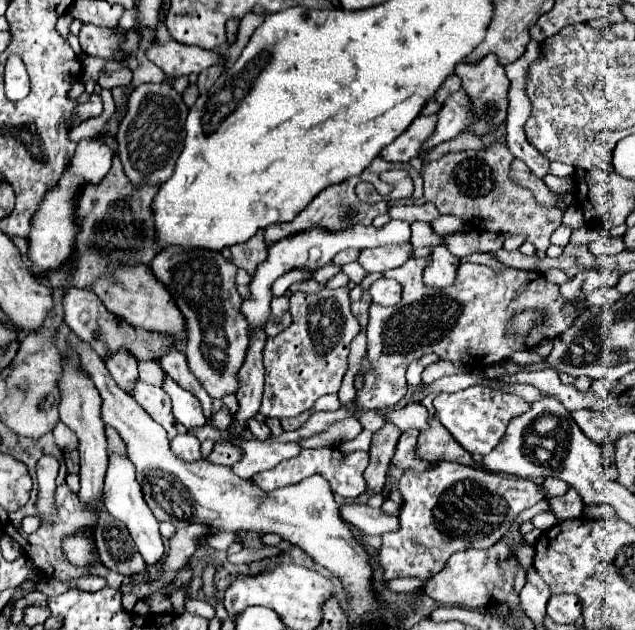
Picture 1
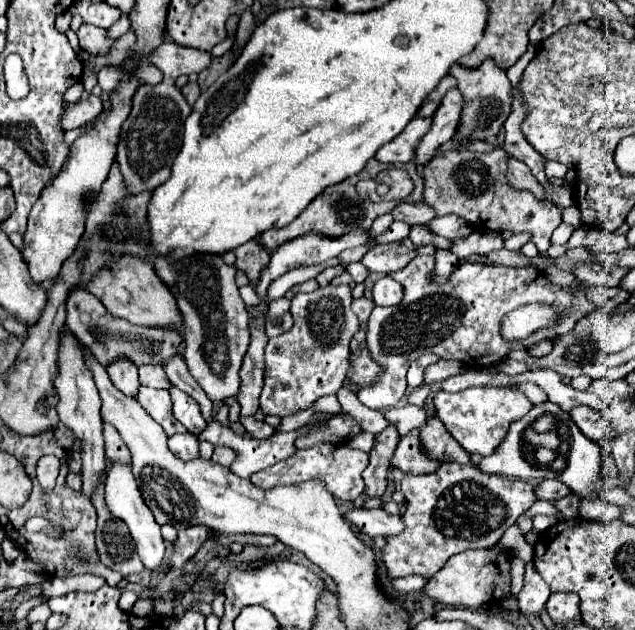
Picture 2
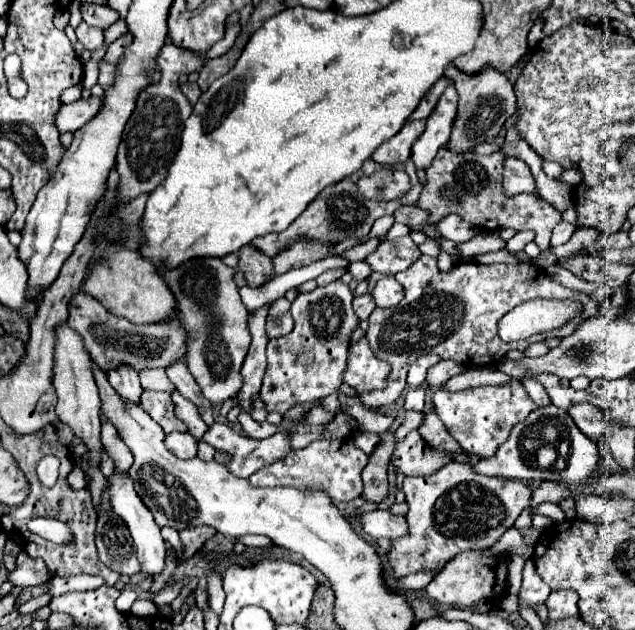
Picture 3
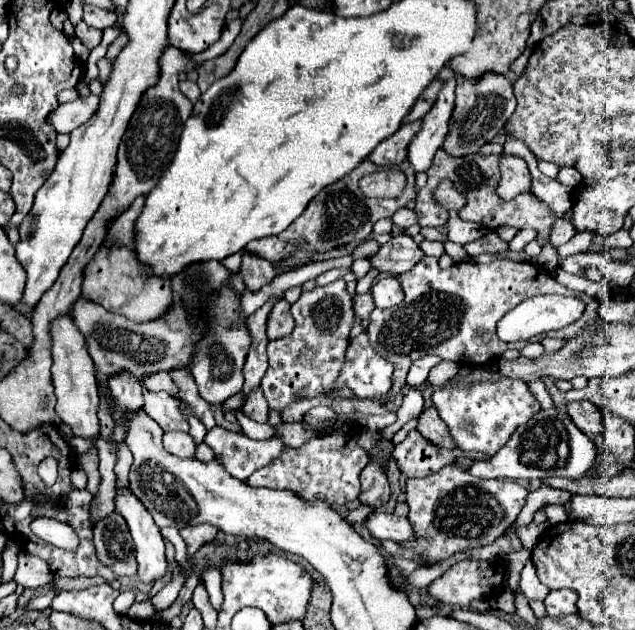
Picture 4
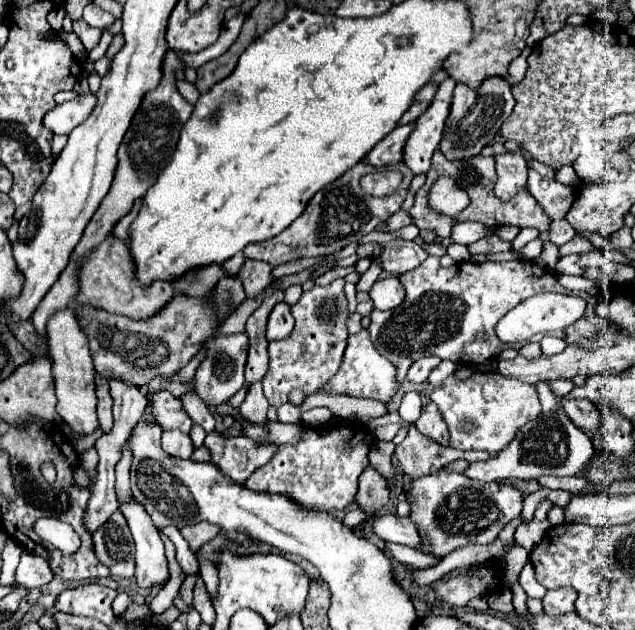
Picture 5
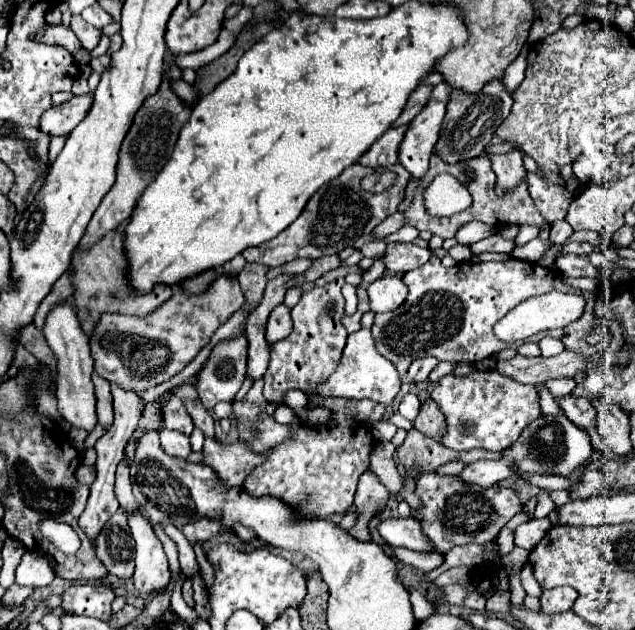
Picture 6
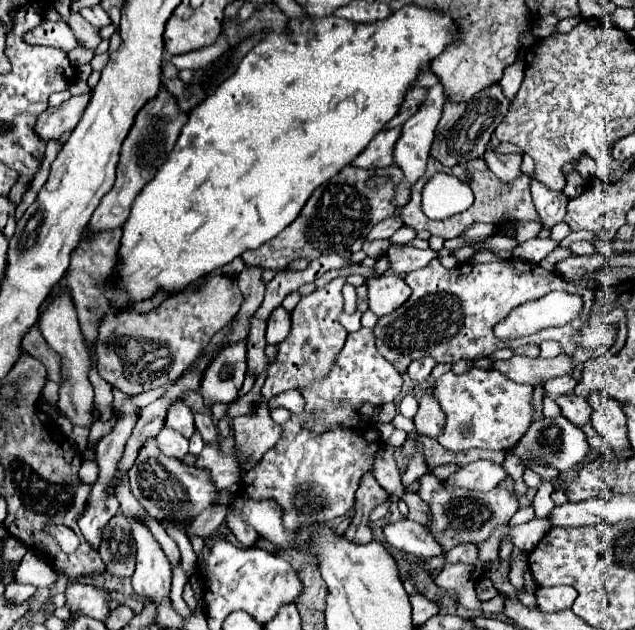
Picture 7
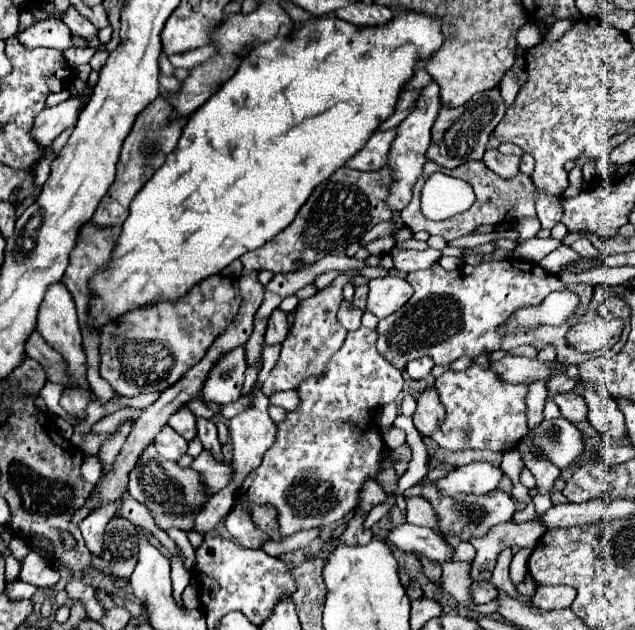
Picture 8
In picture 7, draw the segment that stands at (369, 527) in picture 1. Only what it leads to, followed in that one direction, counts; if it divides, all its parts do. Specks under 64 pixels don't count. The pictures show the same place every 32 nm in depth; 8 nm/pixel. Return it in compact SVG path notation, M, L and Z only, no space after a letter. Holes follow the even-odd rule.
M404 518L396 524L388 524L384 528L384 536L394 548L422 556L422 558L446 556L444 548L440 548L440 544L436 544L436 538L426 530L426 526L410 522L408 518Z

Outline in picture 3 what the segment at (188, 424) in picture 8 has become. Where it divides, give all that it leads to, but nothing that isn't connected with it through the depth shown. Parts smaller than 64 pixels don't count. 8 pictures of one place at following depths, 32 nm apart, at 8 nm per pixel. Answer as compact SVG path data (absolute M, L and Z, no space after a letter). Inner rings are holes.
M144 390L142 392L142 408L162 426L166 434L170 432L188 432L184 428L184 422L176 416L174 404L168 392L154 392L154 390Z

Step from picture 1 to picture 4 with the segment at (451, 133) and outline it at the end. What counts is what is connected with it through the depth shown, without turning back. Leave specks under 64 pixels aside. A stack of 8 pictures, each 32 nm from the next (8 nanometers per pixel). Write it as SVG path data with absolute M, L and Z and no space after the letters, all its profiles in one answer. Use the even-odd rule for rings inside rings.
M448 78L444 82L440 96L436 98L436 104L422 118L420 132L416 132L412 144L408 144L406 160L410 162L414 172L426 172L432 164L436 150L444 142L444 136L448 132L448 120L454 110L454 84L454 78Z

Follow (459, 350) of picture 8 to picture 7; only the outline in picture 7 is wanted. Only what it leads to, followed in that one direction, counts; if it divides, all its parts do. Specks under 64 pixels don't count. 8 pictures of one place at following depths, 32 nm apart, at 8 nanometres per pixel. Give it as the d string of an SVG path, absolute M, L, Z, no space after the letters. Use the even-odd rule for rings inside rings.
M436 258L426 268L406 274L406 284L412 288L412 296L408 298L408 302L402 304L396 312L378 318L378 324L374 328L378 352L386 360L390 360L390 364L394 364L400 372L406 372L412 360L424 358L426 354L440 354L440 362L454 364L460 358L478 360L482 356L490 356L498 348L514 350L522 344L540 346L544 340L558 342L562 354L568 354L580 362L586 362L588 358L596 356L594 350L584 352L570 338L586 322L592 308L594 292L564 282L558 274L544 270L540 264L528 264L526 260L514 258L514 262L494 260L486 264L460 264L448 272ZM552 290L578 292L582 300L586 300L586 306L578 316L578 324L570 322L562 327L545 328L530 336L514 340L500 340L494 336L494 326L500 320L504 320L510 314L510 310L524 302L538 300Z

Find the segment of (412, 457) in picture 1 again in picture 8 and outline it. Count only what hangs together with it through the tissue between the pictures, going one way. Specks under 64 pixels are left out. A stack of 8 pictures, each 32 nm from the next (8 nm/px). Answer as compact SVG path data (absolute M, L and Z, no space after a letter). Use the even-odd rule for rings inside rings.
M424 438L426 446L428 446L428 454L456 464L456 466L464 466L464 464L472 464L472 462L490 462L492 466L500 466L502 460L502 452L488 452L488 450L462 450L462 452L450 452L440 448L432 438Z

